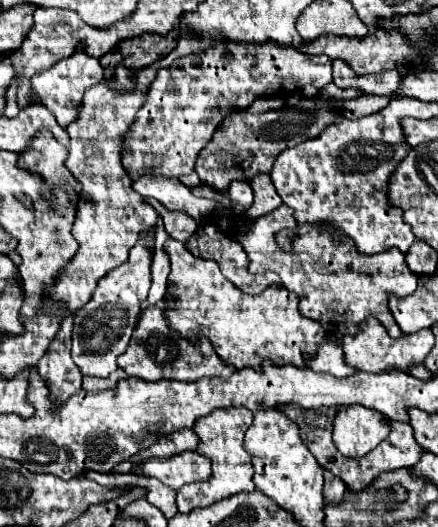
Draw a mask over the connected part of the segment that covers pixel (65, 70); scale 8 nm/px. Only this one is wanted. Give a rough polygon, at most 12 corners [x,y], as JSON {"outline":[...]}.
{"outline":[[81,47],[29,81],[59,125],[105,71]]}

